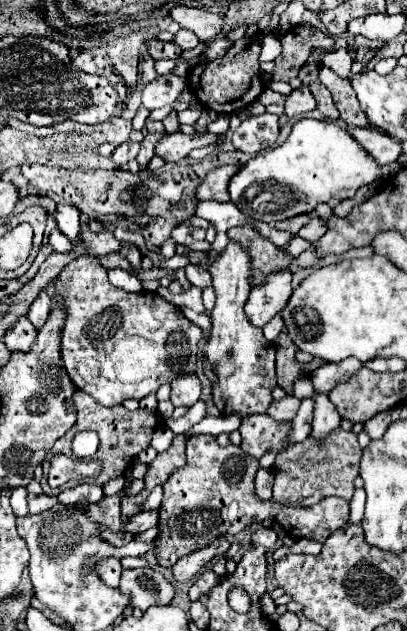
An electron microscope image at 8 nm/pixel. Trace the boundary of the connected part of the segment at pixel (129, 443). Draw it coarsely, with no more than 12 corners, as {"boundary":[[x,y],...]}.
{"boundary":[[75,392],[75,426],[47,452],[73,456],[79,430],[99,434],[93,482],[103,486],[125,474],[149,446],[157,412],[105,408]]}

